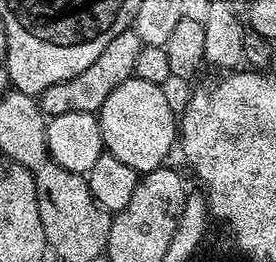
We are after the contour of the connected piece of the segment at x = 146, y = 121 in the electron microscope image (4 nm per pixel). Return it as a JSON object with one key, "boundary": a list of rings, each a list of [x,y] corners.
{"boundary":[[[133,76],[118,84],[98,111],[105,151],[130,164],[130,168],[134,168],[139,175],[149,174],[151,170],[165,165],[172,145],[178,142],[178,114],[176,118],[164,89],[159,82]]]}

